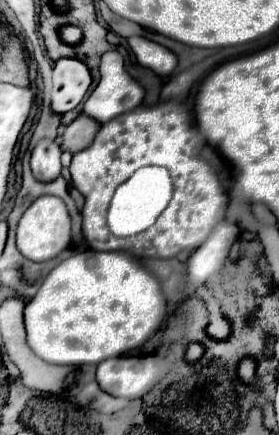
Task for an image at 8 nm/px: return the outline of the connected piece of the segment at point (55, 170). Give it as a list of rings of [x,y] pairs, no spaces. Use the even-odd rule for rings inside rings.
[[[39,140],[31,152],[33,176],[41,182],[53,182],[61,174],[61,148],[53,140]]]

